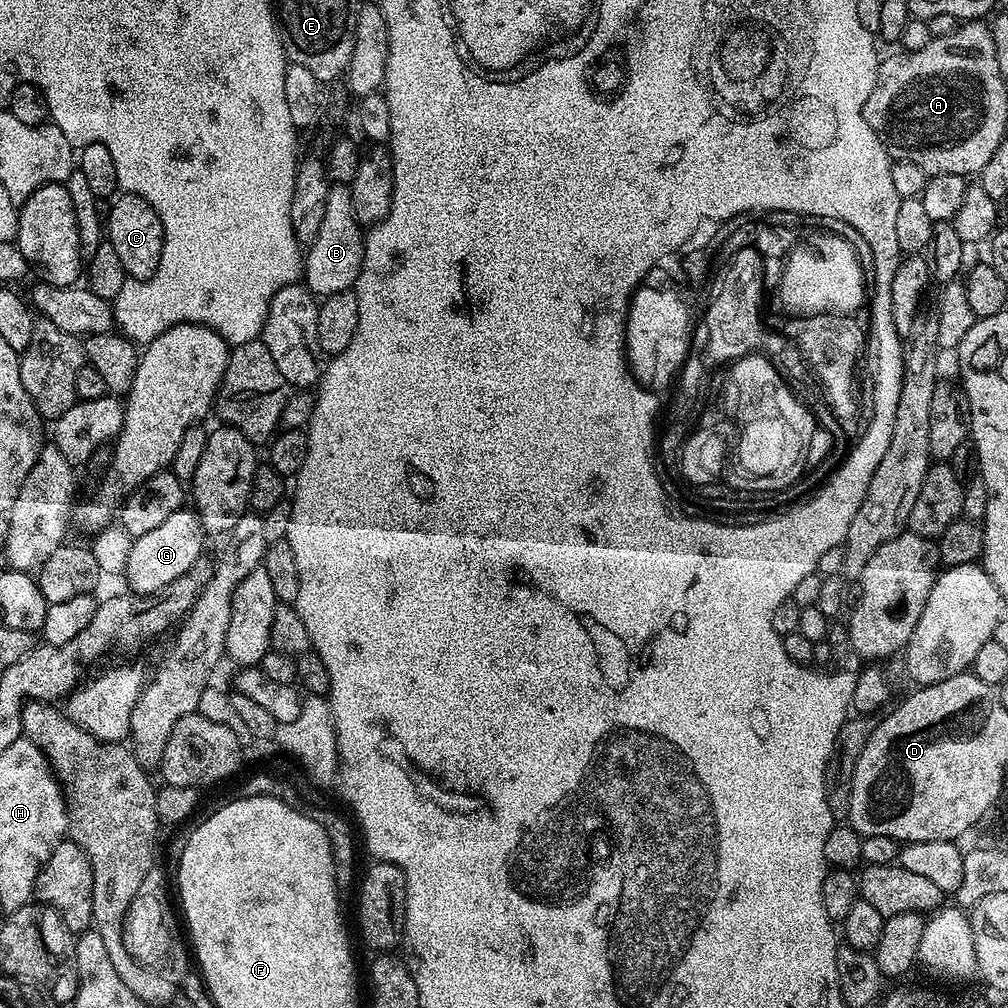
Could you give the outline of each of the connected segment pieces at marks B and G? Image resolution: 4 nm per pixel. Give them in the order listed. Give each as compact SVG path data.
M333 183L326 198L326 214L322 226L302 260L302 276L306 287L316 298L325 298L351 289L364 266L364 237L362 225L356 221L352 193L345 185Z
M192 510L170 514L170 518L166 518L162 526L150 530L150 534L135 537L131 541L129 558L123 571L123 575L128 576L129 586L133 588L131 591L137 597L140 595L140 598L151 598L166 586L170 586L174 578L182 578L182 574L186 574L186 570L190 570L190 566L194 566L194 562L198 562L198 558L205 551L204 539L204 527Z

